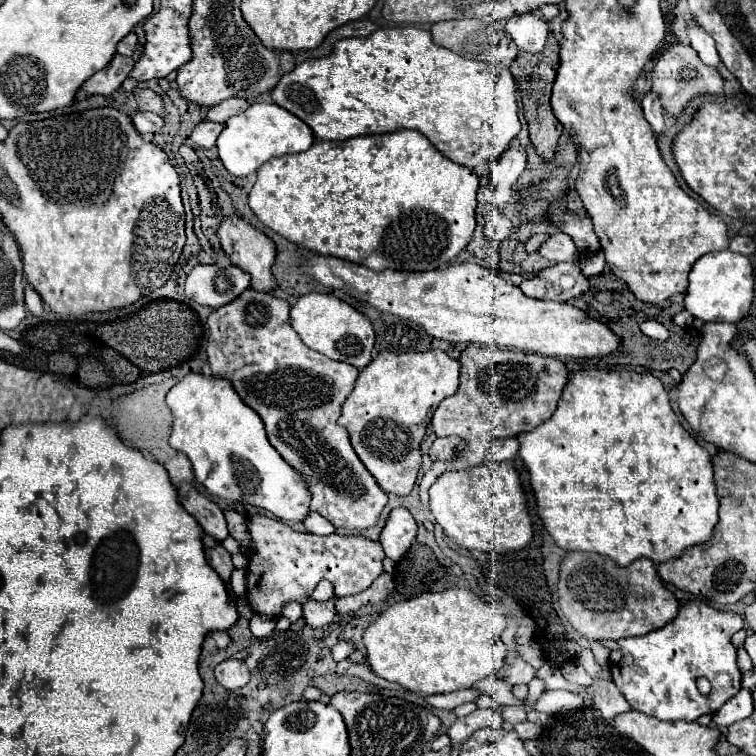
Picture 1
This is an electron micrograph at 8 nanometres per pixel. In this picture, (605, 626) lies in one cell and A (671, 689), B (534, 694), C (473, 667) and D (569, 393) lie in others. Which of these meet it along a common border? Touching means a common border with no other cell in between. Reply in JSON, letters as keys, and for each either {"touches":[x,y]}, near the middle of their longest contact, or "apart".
{"A":{"touches":[650,631]},"B":"apart","C":"apart","D":{"touches":[611,558]}}

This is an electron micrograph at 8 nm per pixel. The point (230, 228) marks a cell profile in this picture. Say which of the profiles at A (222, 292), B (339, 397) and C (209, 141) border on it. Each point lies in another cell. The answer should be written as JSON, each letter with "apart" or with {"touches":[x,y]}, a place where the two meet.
{"A":{"touches":[245,271]},"B":{"touches":[261,291]},"C":"apart"}

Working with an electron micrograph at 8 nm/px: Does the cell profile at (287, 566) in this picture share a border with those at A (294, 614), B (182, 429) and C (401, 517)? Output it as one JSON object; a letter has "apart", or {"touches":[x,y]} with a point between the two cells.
{"A":{"touches":[290,602]},"B":{"touches":[274,516]},"C":{"touches":[382,548]}}

